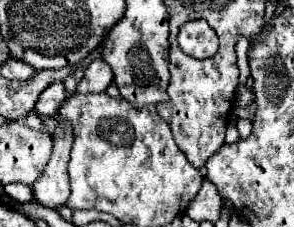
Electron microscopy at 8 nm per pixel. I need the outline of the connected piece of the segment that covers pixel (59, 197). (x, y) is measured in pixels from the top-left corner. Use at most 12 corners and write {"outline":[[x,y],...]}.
{"outline":[[59,123],[53,151],[33,185],[45,207],[69,197],[67,163],[73,127]]}

